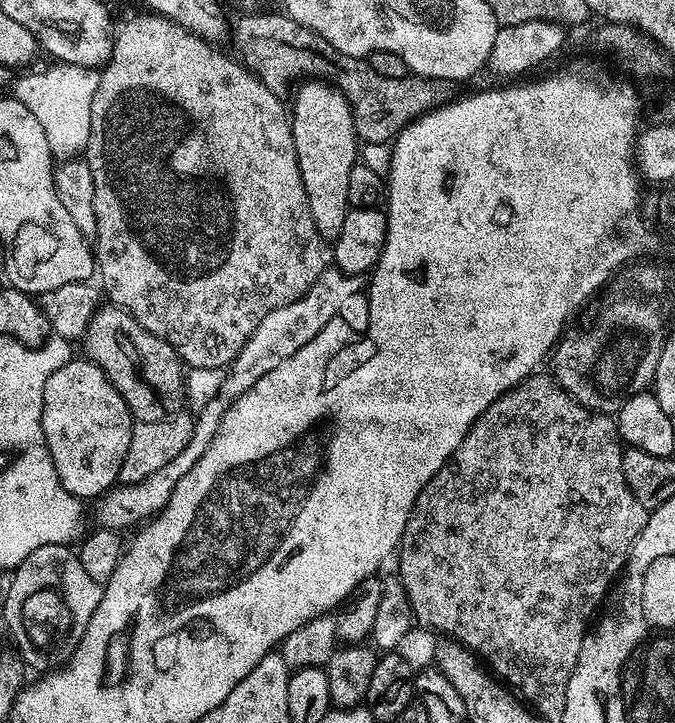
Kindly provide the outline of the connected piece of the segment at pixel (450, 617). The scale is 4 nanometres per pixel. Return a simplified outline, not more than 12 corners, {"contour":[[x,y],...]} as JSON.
{"contour":[[502,393],[398,575],[477,657],[575,666],[650,512],[611,415]]}

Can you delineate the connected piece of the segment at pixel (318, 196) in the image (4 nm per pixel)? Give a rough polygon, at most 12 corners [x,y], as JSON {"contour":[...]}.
{"contour":[[332,84],[290,100],[298,170],[321,240],[350,210],[356,119]]}

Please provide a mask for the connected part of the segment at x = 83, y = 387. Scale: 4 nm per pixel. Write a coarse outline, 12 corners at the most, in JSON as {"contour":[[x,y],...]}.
{"contour":[[91,360],[46,378],[42,434],[87,502],[119,481],[134,417]]}

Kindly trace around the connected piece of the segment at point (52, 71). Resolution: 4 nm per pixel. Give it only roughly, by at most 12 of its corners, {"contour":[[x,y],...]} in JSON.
{"contour":[[53,63],[14,95],[53,157],[83,153],[100,72]]}

